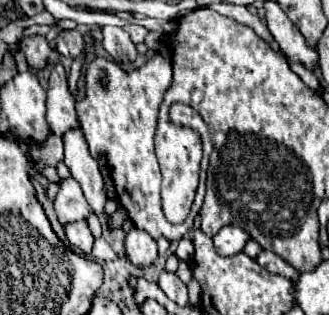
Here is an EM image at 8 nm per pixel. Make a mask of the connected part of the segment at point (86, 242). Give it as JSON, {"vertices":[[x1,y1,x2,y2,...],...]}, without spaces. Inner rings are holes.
{"vertices":[[75,221,75,223,69,223,65,225,65,233,67,233,67,239,73,247,77,247,79,251,83,251,85,255,91,253,91,247,93,247,93,235,87,227,87,221]]}

